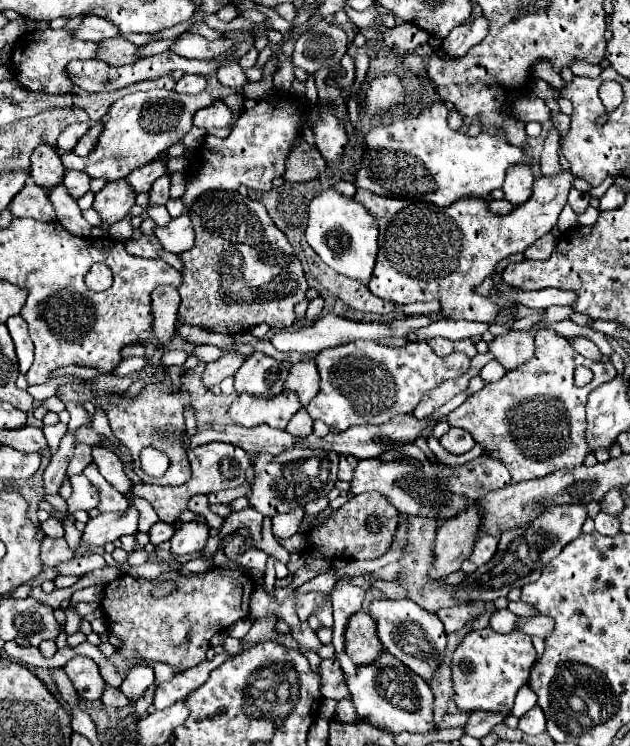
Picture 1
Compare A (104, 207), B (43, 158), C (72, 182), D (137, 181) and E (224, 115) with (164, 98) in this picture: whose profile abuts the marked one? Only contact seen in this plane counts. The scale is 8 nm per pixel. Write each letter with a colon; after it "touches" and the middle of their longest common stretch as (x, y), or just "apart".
A: touches (116, 180)
B: touches (61, 161)
C: touches (80, 171)
D: touches (145, 165)
E: touches (199, 109)

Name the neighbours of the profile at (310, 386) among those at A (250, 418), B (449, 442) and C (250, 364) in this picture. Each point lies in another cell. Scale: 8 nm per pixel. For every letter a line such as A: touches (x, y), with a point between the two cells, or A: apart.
A: touches (296, 395)
B: apart
C: touches (286, 377)

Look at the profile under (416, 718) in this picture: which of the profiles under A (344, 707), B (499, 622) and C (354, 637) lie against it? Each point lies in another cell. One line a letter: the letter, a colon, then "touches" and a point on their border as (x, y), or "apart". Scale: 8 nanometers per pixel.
A: touches (355, 709)
B: apart
C: touches (373, 663)

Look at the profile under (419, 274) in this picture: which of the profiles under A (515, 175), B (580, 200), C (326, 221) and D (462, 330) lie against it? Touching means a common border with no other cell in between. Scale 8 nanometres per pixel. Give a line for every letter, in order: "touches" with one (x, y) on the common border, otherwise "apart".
A: touches (530, 196)
B: touches (568, 194)
C: touches (377, 237)
D: touches (464, 319)

